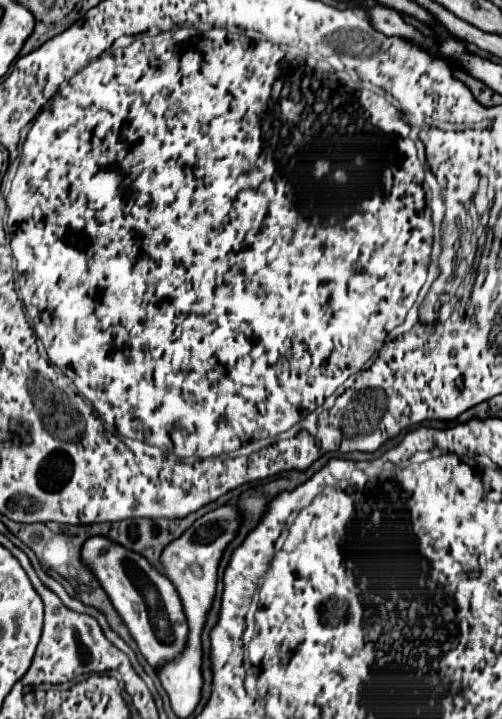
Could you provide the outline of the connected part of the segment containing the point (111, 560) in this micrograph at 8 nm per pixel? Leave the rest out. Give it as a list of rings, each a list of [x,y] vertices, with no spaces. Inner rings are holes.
[[[94,535],[88,537],[82,545],[82,563],[94,573],[102,589],[108,593],[116,611],[128,625],[130,635],[138,643],[142,655],[154,669],[182,651],[188,635],[188,625],[182,613],[180,597],[174,585],[162,573],[158,573],[144,555],[126,549],[110,537]]]

